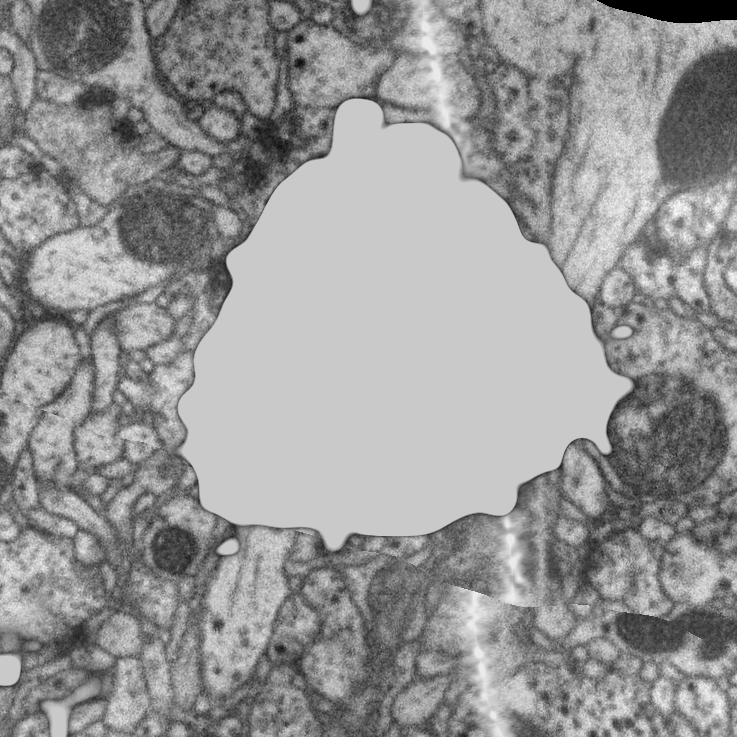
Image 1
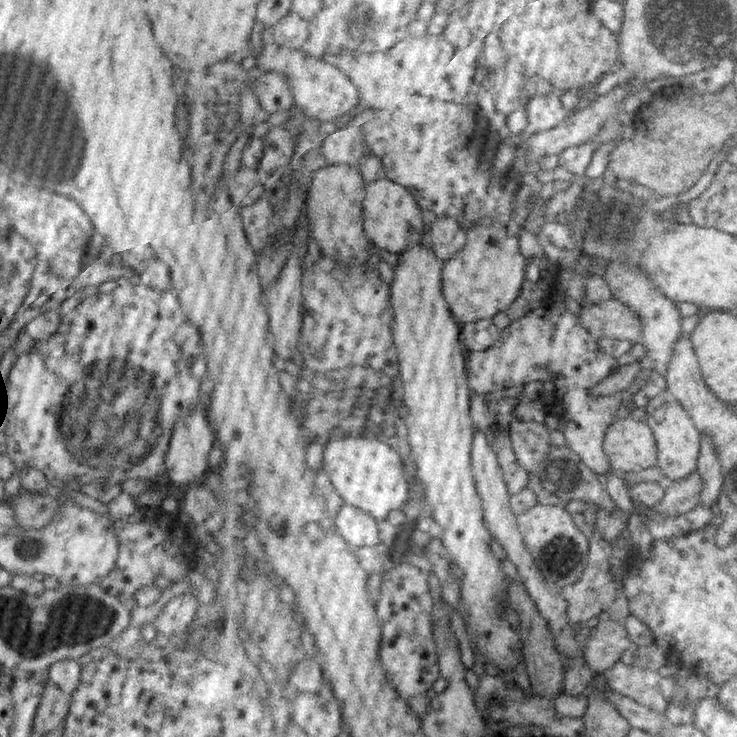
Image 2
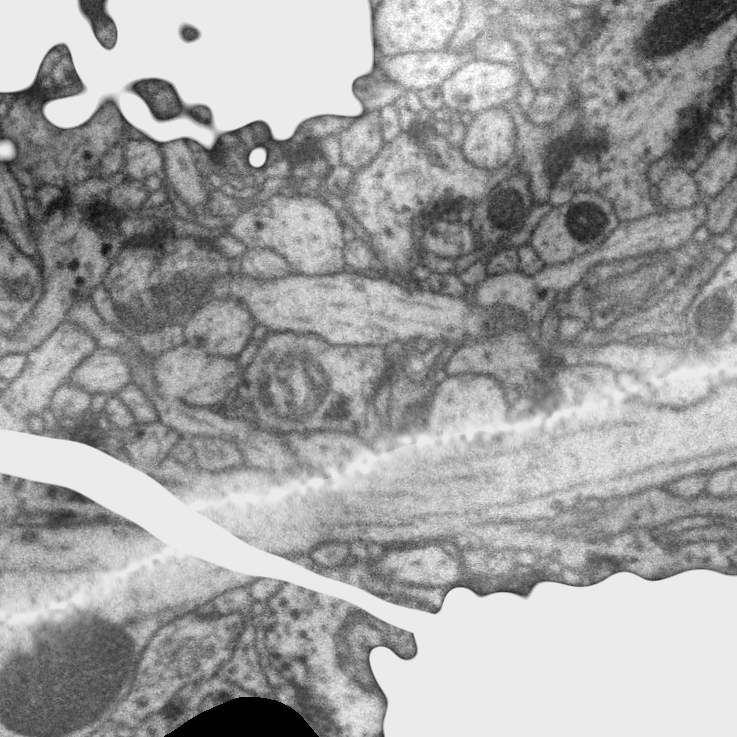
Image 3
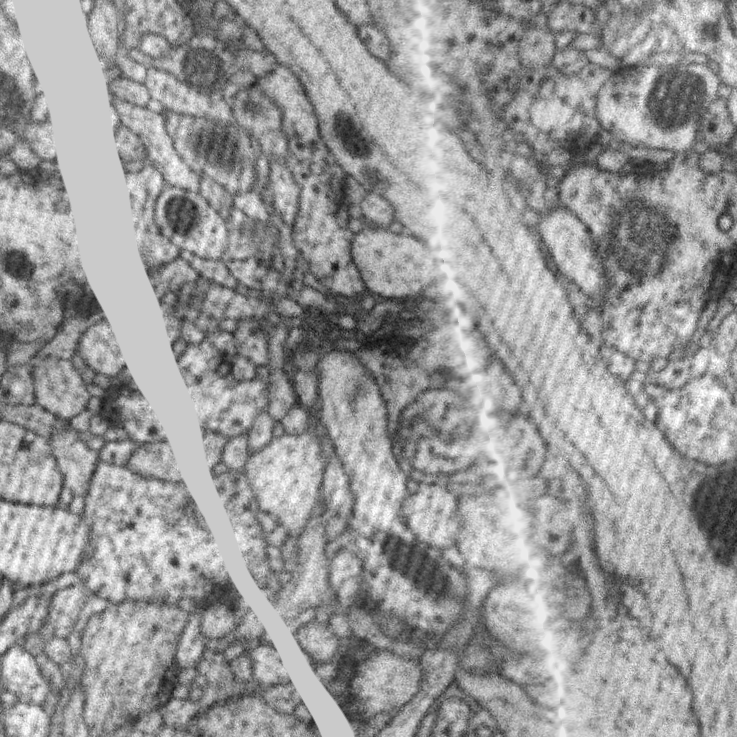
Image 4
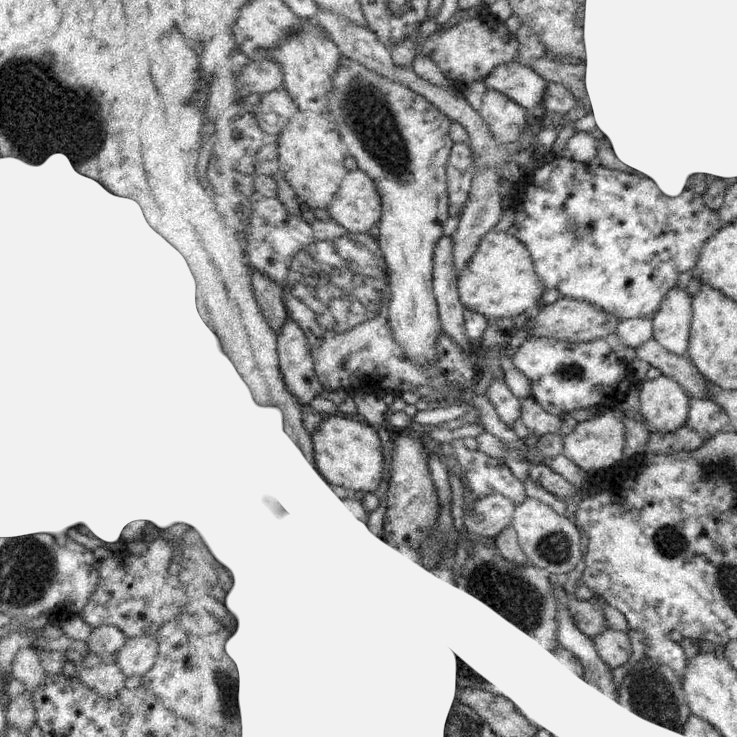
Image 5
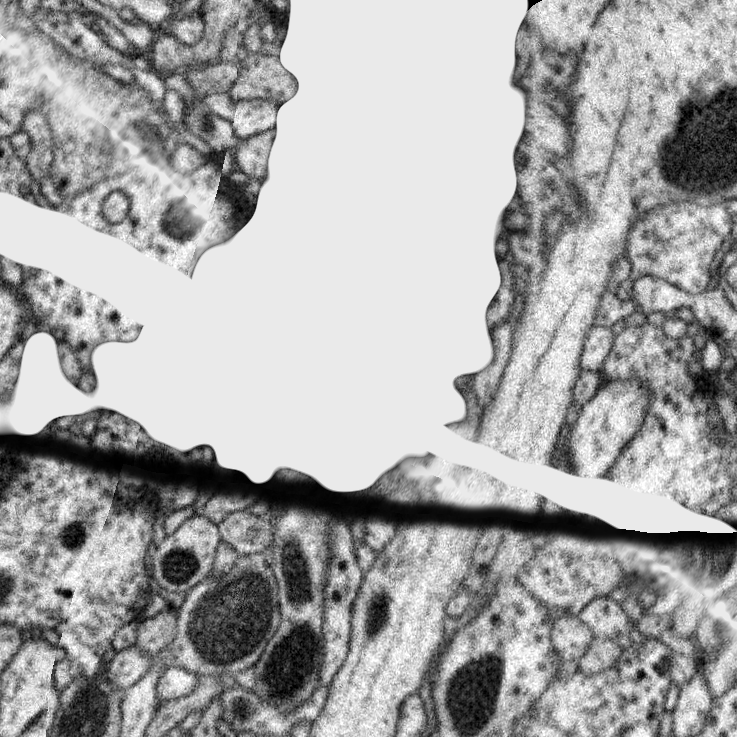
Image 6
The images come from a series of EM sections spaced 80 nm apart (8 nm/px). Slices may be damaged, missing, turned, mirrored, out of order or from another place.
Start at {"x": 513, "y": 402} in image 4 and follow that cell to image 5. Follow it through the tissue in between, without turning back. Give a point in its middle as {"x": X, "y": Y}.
{"x": 270, "y": 295}

